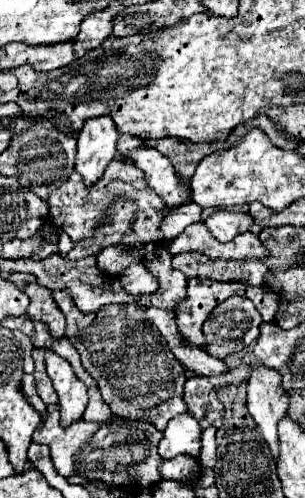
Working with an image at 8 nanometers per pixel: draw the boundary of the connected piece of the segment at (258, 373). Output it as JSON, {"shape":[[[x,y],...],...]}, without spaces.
{"shape":[[[251,366],[251,376],[247,380],[247,408],[269,444],[273,458],[277,458],[277,422],[287,416],[289,408],[289,394],[279,386],[281,374],[277,374],[277,370]]]}

